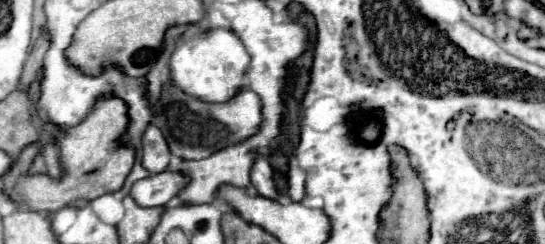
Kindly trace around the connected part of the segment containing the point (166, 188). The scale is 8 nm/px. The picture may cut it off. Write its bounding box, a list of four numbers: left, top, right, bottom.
[130,172,188,206]

